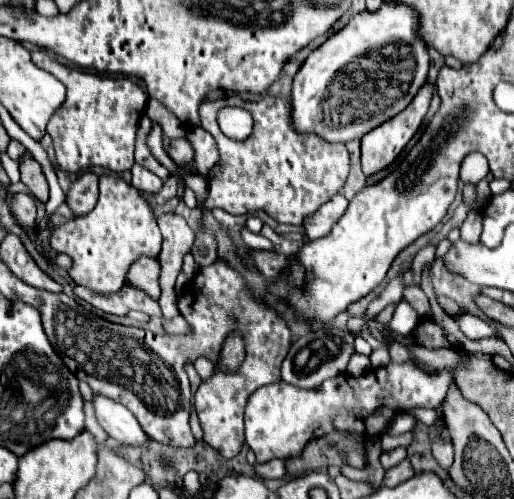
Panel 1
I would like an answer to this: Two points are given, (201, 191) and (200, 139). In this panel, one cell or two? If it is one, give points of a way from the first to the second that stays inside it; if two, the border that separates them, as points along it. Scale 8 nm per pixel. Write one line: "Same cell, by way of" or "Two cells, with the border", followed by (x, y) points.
Two cells, with the border (185, 171), (191, 171), (192, 173), (201, 174), (203, 178), (206, 178)

